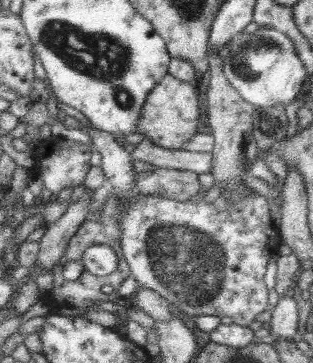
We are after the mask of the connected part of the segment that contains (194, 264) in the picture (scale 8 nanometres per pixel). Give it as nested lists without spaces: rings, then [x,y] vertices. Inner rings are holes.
[[[82,126],[80,129],[91,135],[92,152],[99,152],[103,157],[100,167],[107,177],[105,184],[116,191],[116,197],[124,202],[119,219],[121,247],[138,288],[157,291],[170,305],[181,308],[187,315],[232,317],[233,322],[240,326],[251,325],[259,313],[271,309],[267,302],[268,287],[264,282],[264,275],[271,255],[277,253],[281,243],[279,232],[270,218],[270,207],[265,197],[253,193],[247,200],[233,204],[230,201],[230,193],[233,191],[223,191],[213,202],[206,199],[198,203],[192,203],[190,200],[183,202],[161,195],[138,195],[138,199],[134,199],[132,194],[139,173],[133,166],[134,159],[131,154],[115,141],[113,134],[97,129],[89,130]]]

